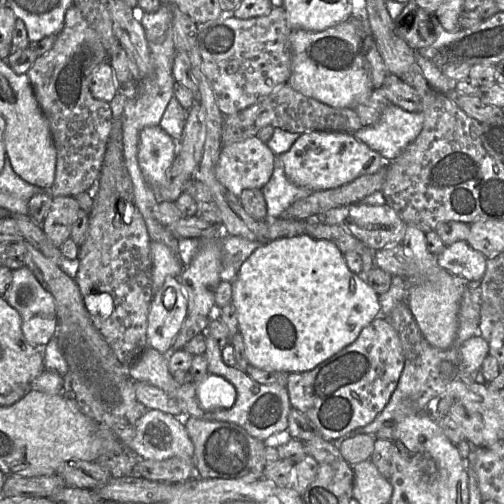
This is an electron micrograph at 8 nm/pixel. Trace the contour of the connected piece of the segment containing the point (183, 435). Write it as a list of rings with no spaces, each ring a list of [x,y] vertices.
[[[148,409],[137,421],[130,449],[149,460],[165,460],[178,455],[193,457],[195,452],[185,424],[156,409]]]

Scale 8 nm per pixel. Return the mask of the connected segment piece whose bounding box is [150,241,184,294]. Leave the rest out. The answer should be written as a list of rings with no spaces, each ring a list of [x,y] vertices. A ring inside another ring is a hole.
[[[150,242],[152,261],[152,287],[153,294],[160,289],[167,277],[178,277],[184,265],[167,245],[161,242]]]

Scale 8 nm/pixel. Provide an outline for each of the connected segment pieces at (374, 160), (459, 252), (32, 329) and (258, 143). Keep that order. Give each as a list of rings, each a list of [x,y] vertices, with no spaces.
[[[338,131],[303,133],[287,152],[278,156],[284,163],[287,178],[312,191],[337,188],[362,175],[373,174],[391,161],[356,139],[353,134]]]
[[[466,241],[446,246],[436,259],[440,266],[466,282],[482,281],[486,272],[487,258]]]
[[[27,266],[13,270],[11,285],[3,298],[20,314],[22,333],[26,341],[36,348],[48,344],[55,335],[58,323],[55,301]]]
[[[257,137],[223,145],[215,174],[235,196],[246,189],[262,189],[274,170],[275,154]]]

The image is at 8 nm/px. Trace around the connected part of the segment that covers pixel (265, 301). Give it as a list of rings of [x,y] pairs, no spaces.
[[[300,235],[291,238],[279,238],[264,243],[263,246],[254,252],[244,261],[232,283],[232,300],[234,304],[239,325],[239,332],[242,335],[245,345],[245,352],[249,364],[264,370],[277,370],[285,372],[305,372],[314,369],[316,366],[353,343],[364,327],[377,318],[381,309],[379,294],[363,281],[359,275],[352,272],[347,266],[344,254],[331,241],[317,239],[309,235]]]

